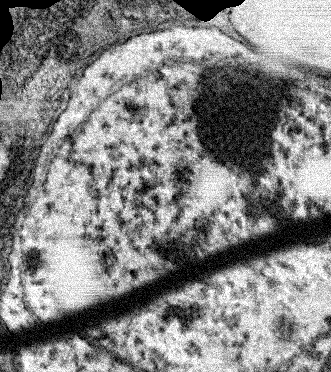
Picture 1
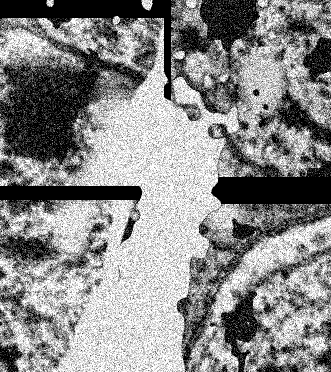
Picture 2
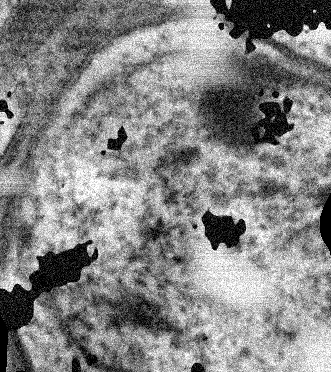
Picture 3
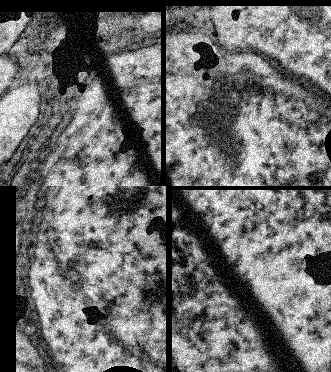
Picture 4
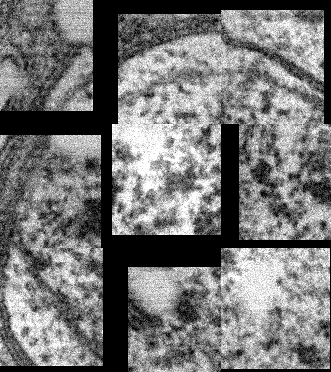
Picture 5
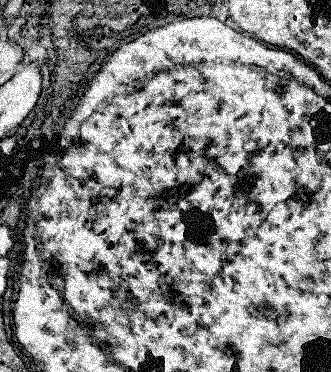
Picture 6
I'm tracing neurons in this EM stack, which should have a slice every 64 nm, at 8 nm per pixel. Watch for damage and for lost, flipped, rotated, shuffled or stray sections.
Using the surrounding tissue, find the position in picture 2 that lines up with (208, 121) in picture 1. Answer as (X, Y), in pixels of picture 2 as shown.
(13, 115)

